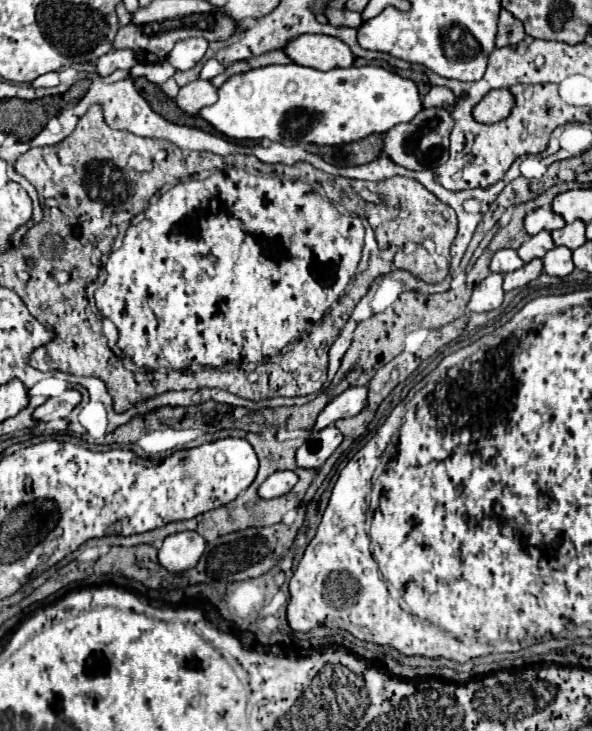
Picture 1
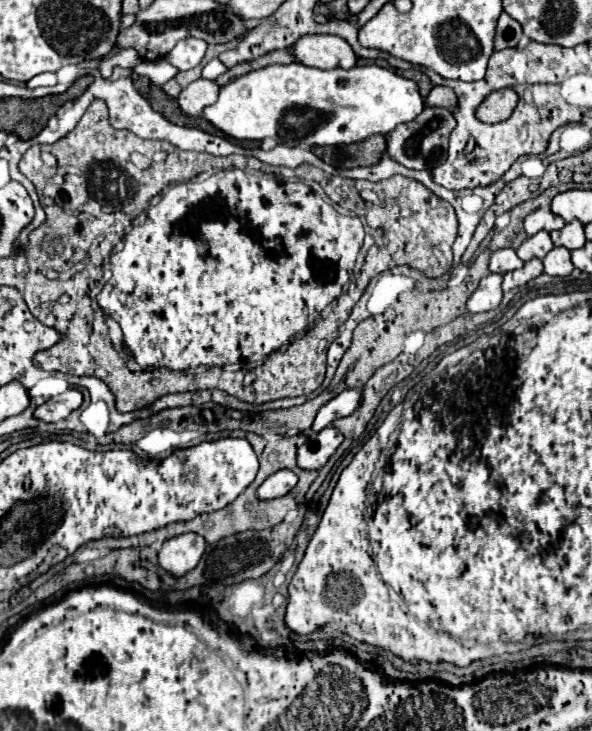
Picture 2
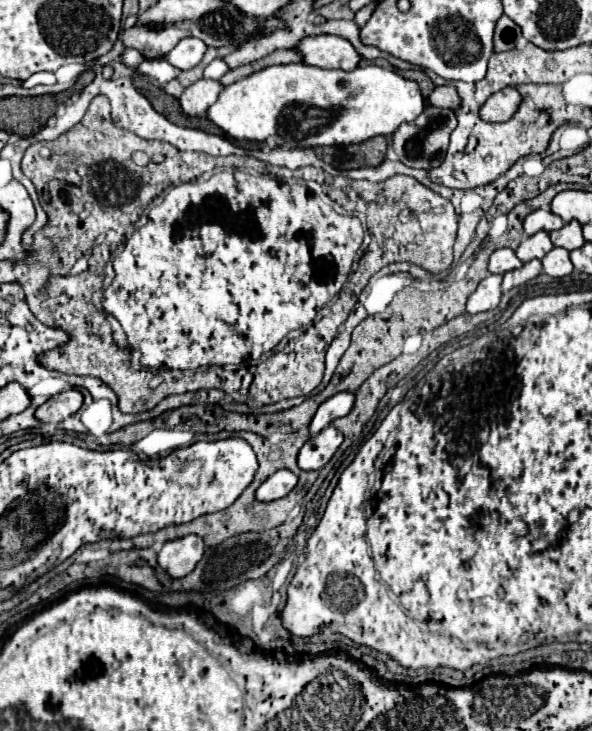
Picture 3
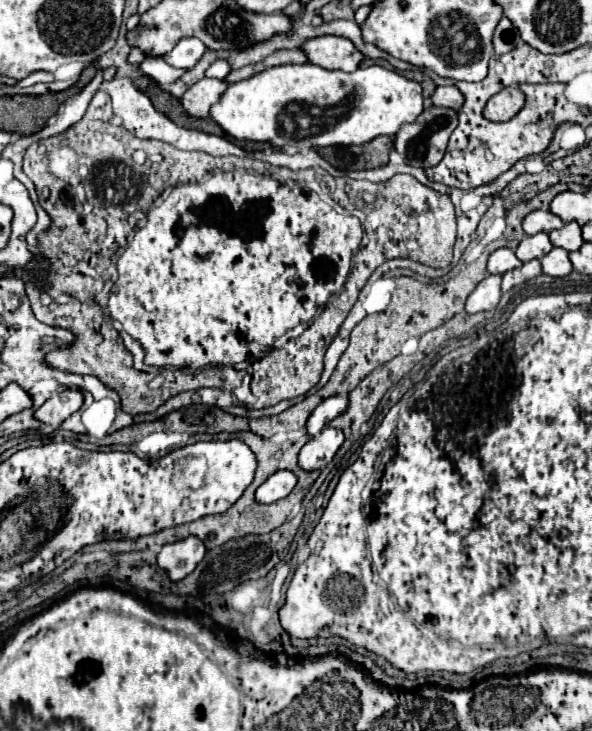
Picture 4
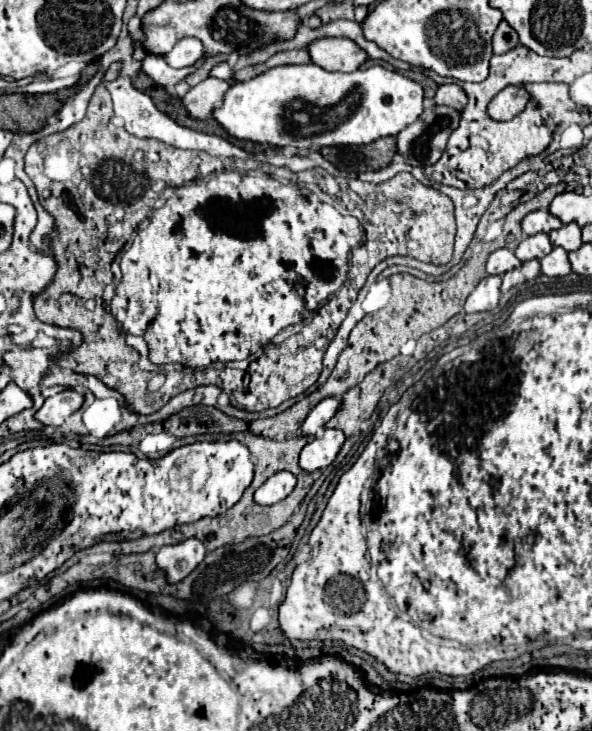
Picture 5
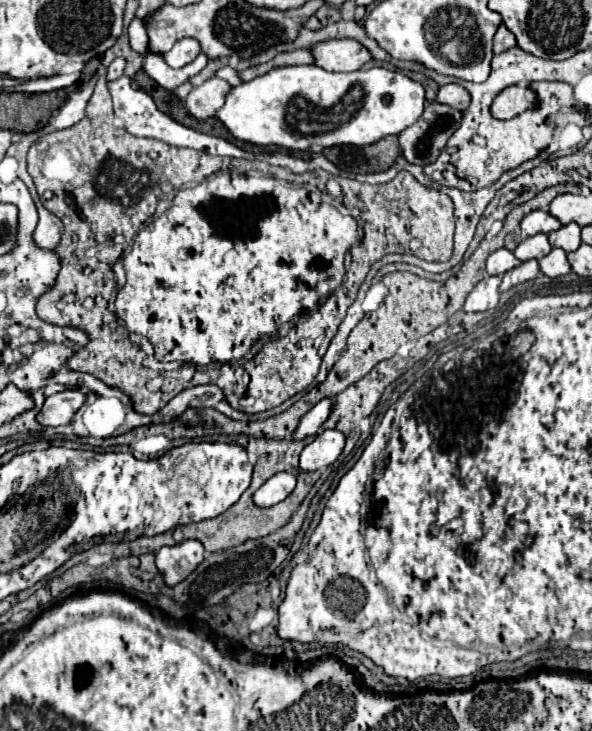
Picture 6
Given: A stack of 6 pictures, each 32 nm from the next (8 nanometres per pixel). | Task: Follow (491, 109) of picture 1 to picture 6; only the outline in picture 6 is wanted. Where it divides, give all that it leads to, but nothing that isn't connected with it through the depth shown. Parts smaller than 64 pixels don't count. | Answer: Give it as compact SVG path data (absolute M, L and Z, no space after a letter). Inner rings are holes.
M514 84L502 90L496 100L492 102L492 114L500 120L510 120L514 114L526 112L528 108L536 106L536 94L528 84Z

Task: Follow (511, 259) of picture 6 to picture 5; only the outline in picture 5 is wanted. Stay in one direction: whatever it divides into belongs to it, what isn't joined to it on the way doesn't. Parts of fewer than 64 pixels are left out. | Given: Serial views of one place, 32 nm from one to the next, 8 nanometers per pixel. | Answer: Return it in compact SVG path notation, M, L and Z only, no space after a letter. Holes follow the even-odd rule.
M500 248L500 250L496 250L496 252L492 252L492 254L488 256L486 272L488 272L488 274L498 274L498 276L502 276L504 272L514 270L514 268L520 266L520 264L522 264L522 262L514 256L512 250Z

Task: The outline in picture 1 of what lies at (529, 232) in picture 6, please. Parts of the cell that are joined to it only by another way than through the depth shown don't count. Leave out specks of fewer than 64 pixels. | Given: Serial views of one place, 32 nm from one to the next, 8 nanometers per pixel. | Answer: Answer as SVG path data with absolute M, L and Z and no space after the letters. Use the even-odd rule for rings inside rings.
M538 208L534 212L530 212L524 220L524 228L526 232L532 236L532 234L538 234L540 230L558 230L558 228L564 228L564 218L552 210L546 210L546 208Z

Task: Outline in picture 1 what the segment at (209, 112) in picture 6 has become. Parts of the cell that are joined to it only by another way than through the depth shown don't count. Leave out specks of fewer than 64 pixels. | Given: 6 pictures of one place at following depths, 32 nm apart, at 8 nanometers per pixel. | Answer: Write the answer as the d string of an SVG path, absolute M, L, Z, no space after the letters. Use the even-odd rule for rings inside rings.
M194 80L186 86L180 88L176 96L176 104L190 116L196 116L200 108L212 106L216 102L216 92L218 88L210 80Z

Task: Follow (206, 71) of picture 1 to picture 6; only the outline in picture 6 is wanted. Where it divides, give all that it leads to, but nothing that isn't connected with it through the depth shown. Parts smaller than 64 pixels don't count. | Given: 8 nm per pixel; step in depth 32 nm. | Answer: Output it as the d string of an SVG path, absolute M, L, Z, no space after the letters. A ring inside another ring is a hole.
M224 66L222 70L218 70L216 72L216 76L218 78L224 78L230 86L236 86L236 84L242 84L242 80L240 80L240 76L238 76L238 72L234 70L234 68L230 68L230 66Z

